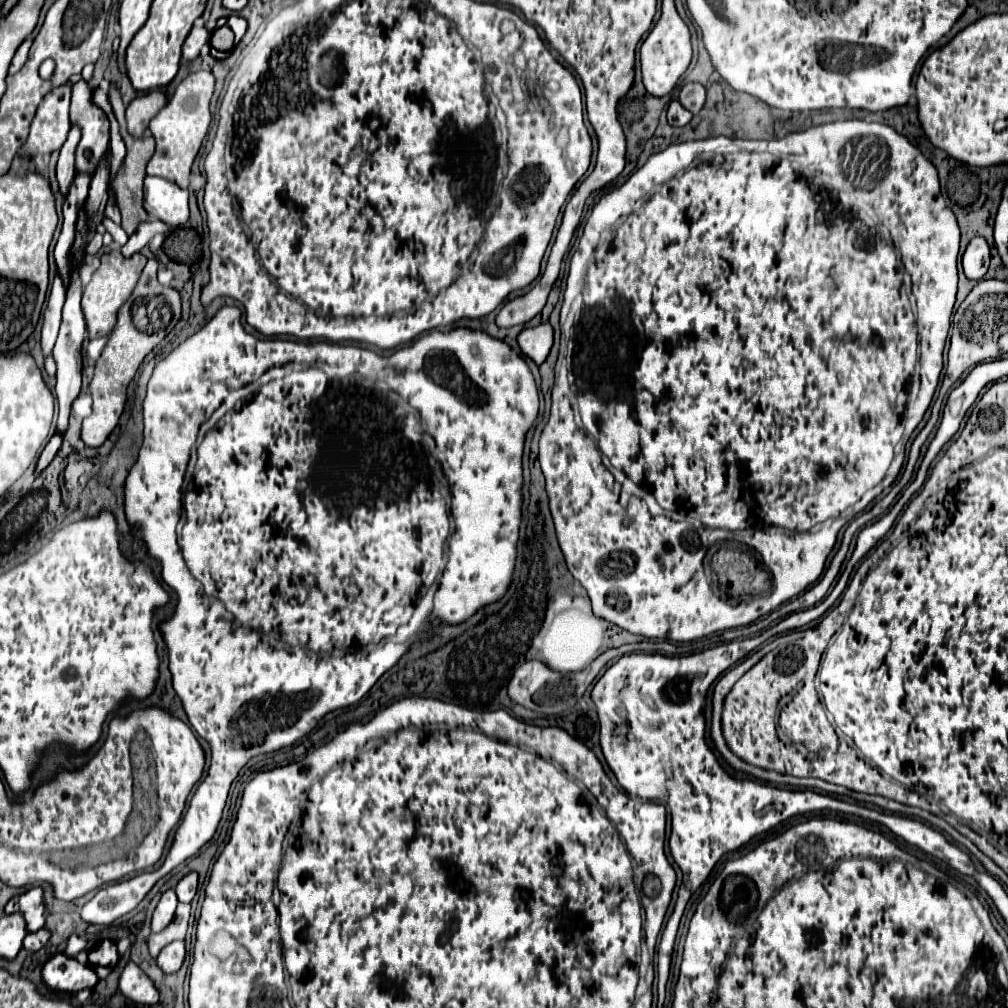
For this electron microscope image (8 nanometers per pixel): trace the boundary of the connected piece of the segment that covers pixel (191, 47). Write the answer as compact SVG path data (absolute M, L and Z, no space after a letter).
M194 26L194 28L190 30L184 46L182 46L182 56L184 56L184 60L192 62L192 60L200 54L202 46L208 44L208 40L210 40L210 32L208 32L204 26Z

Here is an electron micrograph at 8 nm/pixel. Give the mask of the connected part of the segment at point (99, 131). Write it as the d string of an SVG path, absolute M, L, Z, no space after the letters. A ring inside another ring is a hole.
M86 80L72 86L70 122L82 130L76 146L76 172L88 172L92 176L110 152L110 120L104 110L92 102L92 88ZM84 150L92 150L92 160L84 158Z

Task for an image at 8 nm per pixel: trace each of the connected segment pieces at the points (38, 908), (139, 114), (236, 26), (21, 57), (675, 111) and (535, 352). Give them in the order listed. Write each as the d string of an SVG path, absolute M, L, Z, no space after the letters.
M30 888L28 892L16 896L10 900L10 904L4 908L4 914L20 912L26 920L28 932L36 932L44 926L44 902L42 902L42 888Z
M152 90L142 96L136 96L126 108L128 132L134 138L140 138L148 128L150 120L160 112L160 108L164 108L164 104L166 104L166 96L160 90Z
M230 16L230 18L228 18L228 26L230 26L232 32L236 34L236 44L238 44L240 38L244 36L244 32L246 32L246 20L244 20L242 16Z
M28 36L28 38L20 44L20 48L16 50L16 54L14 54L14 58L12 58L12 64L10 64L10 74L16 74L16 72L24 66L24 62L26 62L26 58L28 58L30 46L32 46L32 36Z
M672 100L668 108L670 126L686 126L690 120L692 120L692 112L688 112L678 100Z
M542 322L532 328L524 328L518 336L518 344L526 356L530 356L536 364L542 364L552 348L554 330L548 322Z

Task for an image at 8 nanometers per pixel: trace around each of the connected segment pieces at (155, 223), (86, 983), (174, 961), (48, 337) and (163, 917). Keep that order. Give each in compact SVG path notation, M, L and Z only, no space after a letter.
M150 220L150 222L140 224L138 230L130 236L130 240L122 246L122 254L124 254L126 258L130 258L132 254L140 252L140 250L152 240L152 236L158 234L158 232L160 232L160 234L166 234L166 232L168 232L168 226L166 226L164 222L160 222L160 220Z
M56 954L44 964L42 980L48 990L66 992L66 994L94 988L94 984L98 982L92 966L80 964L78 960L68 958L64 954Z
M172 942L168 944L160 956L156 958L156 964L158 968L164 972L164 974L174 974L180 970L182 962L184 962L184 956L186 956L186 950L184 950L184 942Z
M56 276L54 284L52 284L48 306L44 312L44 324L42 324L42 352L44 352L44 356L52 354L52 348L54 348L56 336L58 336L58 328L60 328L60 314L62 314L64 296L66 296L66 290L62 286L62 280Z
M166 890L152 916L152 926L150 926L152 932L162 932L168 926L168 922L172 922L176 906L178 906L178 900L176 900L174 890Z

